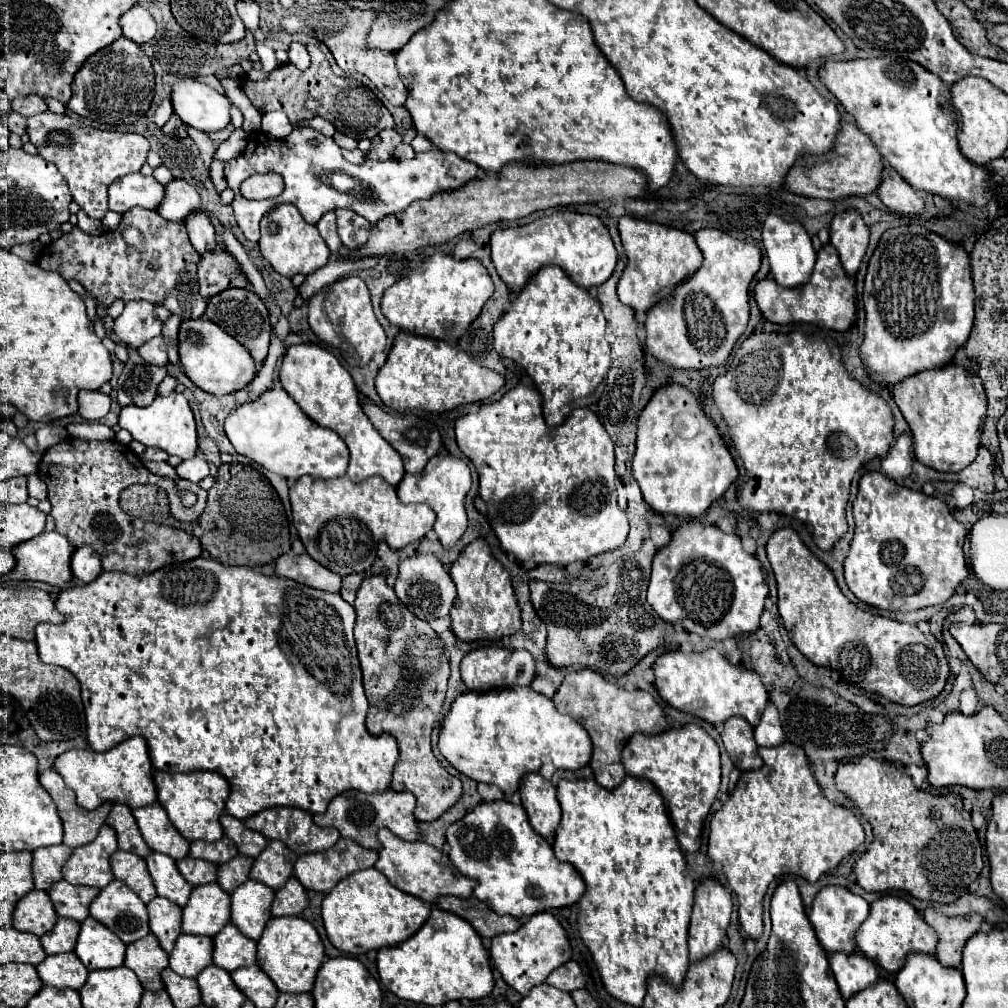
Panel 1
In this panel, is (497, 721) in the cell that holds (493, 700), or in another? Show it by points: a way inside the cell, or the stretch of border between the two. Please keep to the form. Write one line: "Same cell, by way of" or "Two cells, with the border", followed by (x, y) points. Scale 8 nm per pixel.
Same cell, by way of (495, 711)

